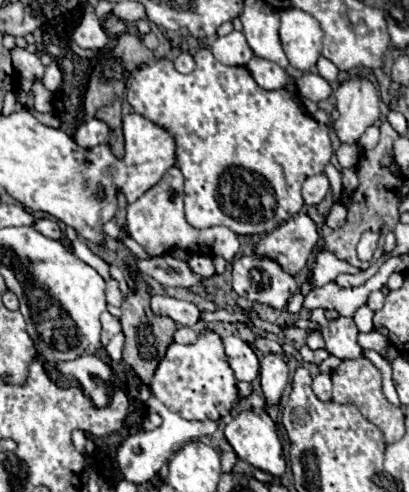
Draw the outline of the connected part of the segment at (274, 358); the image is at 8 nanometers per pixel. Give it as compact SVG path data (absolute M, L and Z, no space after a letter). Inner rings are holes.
M268 354L260 362L260 386L268 406L276 406L288 384L288 366L278 354Z

